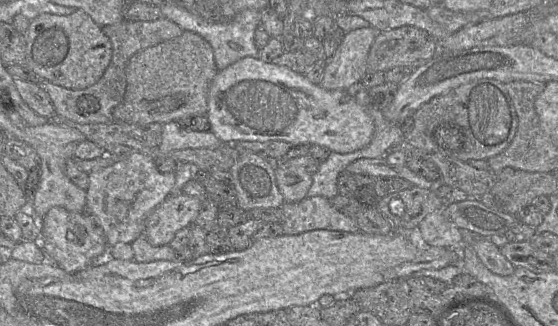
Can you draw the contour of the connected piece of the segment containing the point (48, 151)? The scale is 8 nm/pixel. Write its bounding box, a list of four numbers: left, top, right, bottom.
[24,122,86,219]

